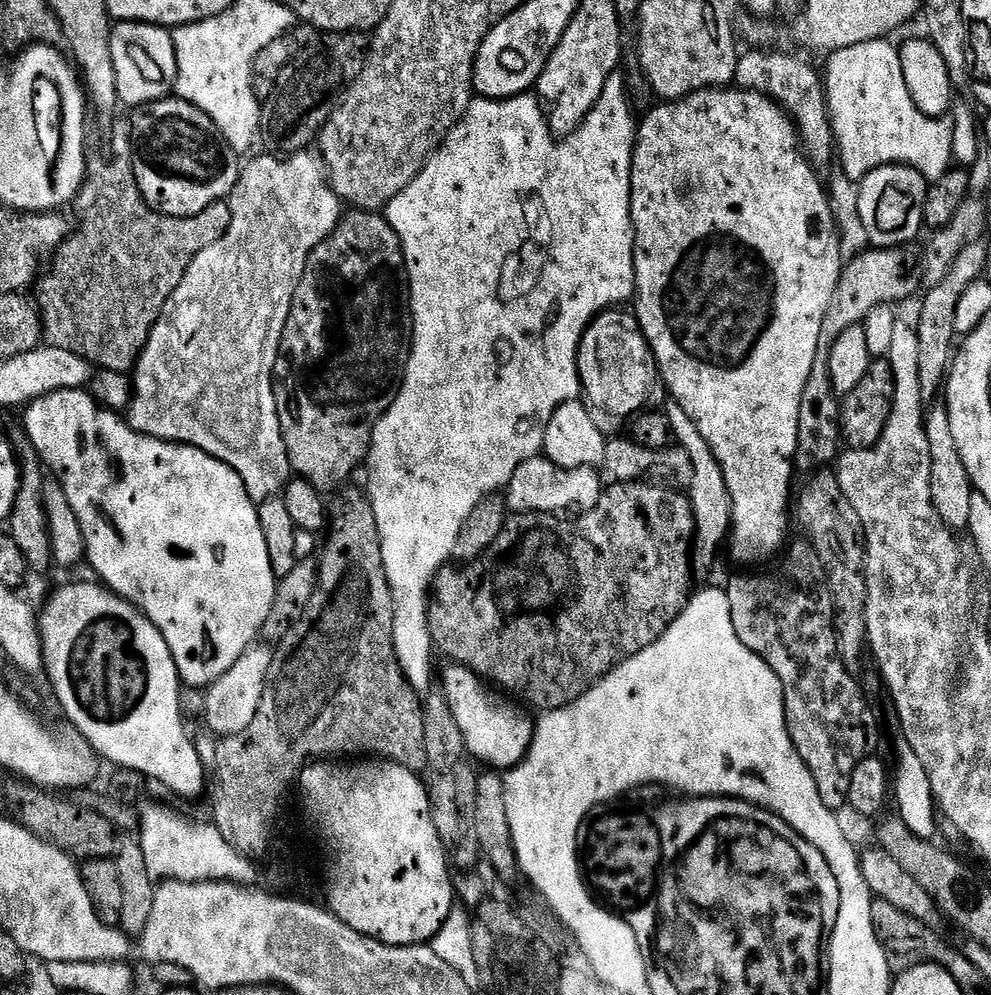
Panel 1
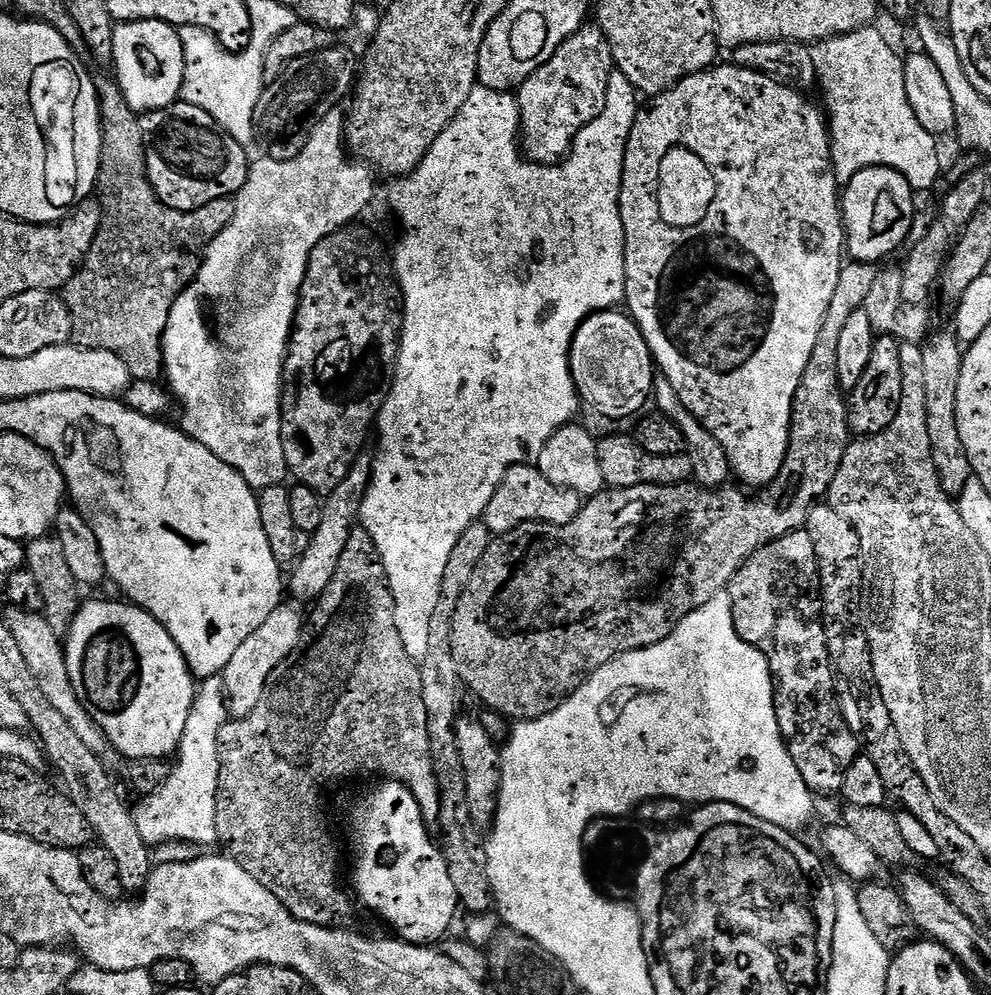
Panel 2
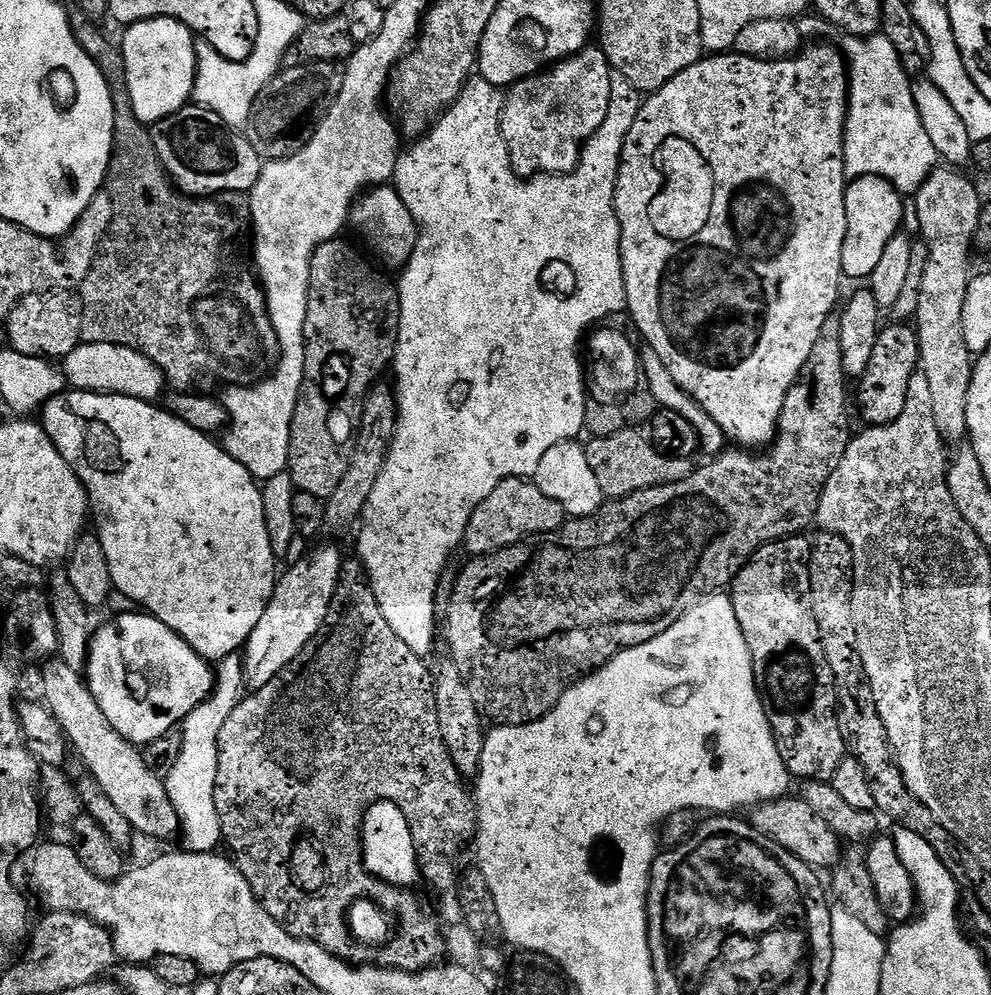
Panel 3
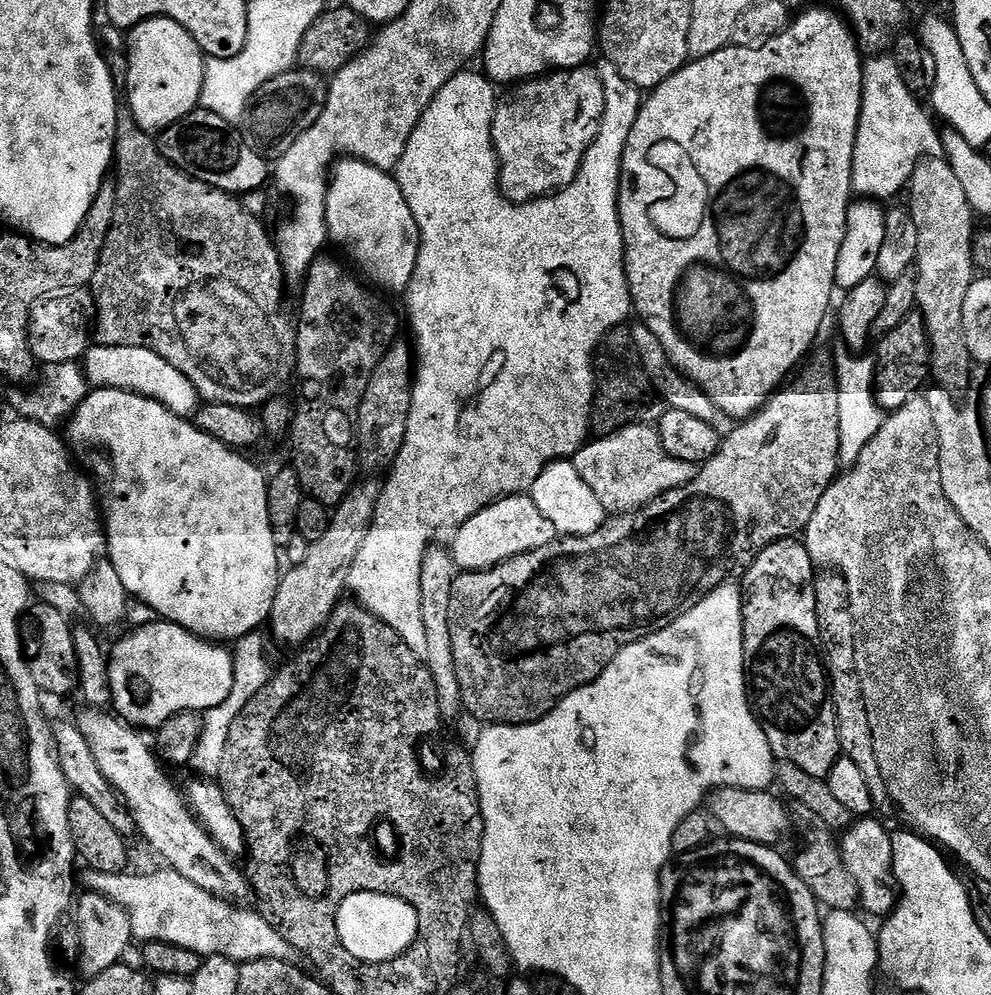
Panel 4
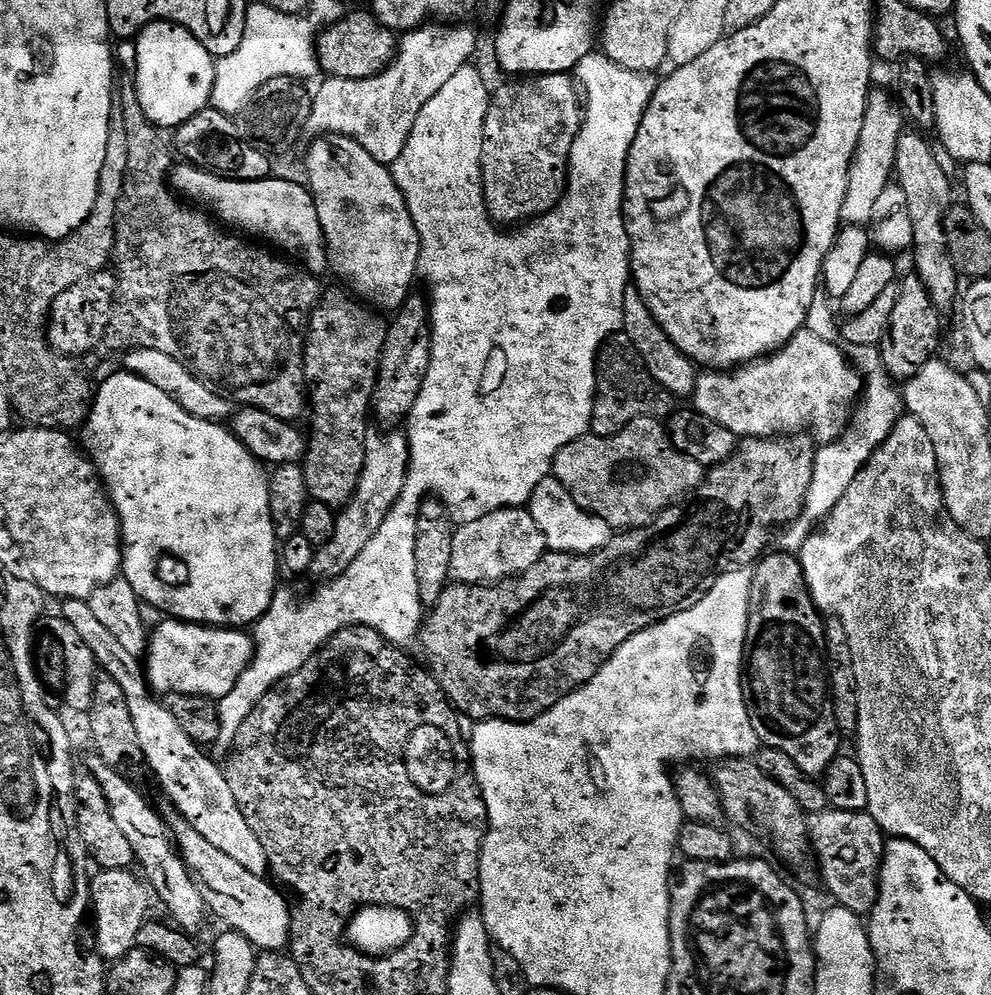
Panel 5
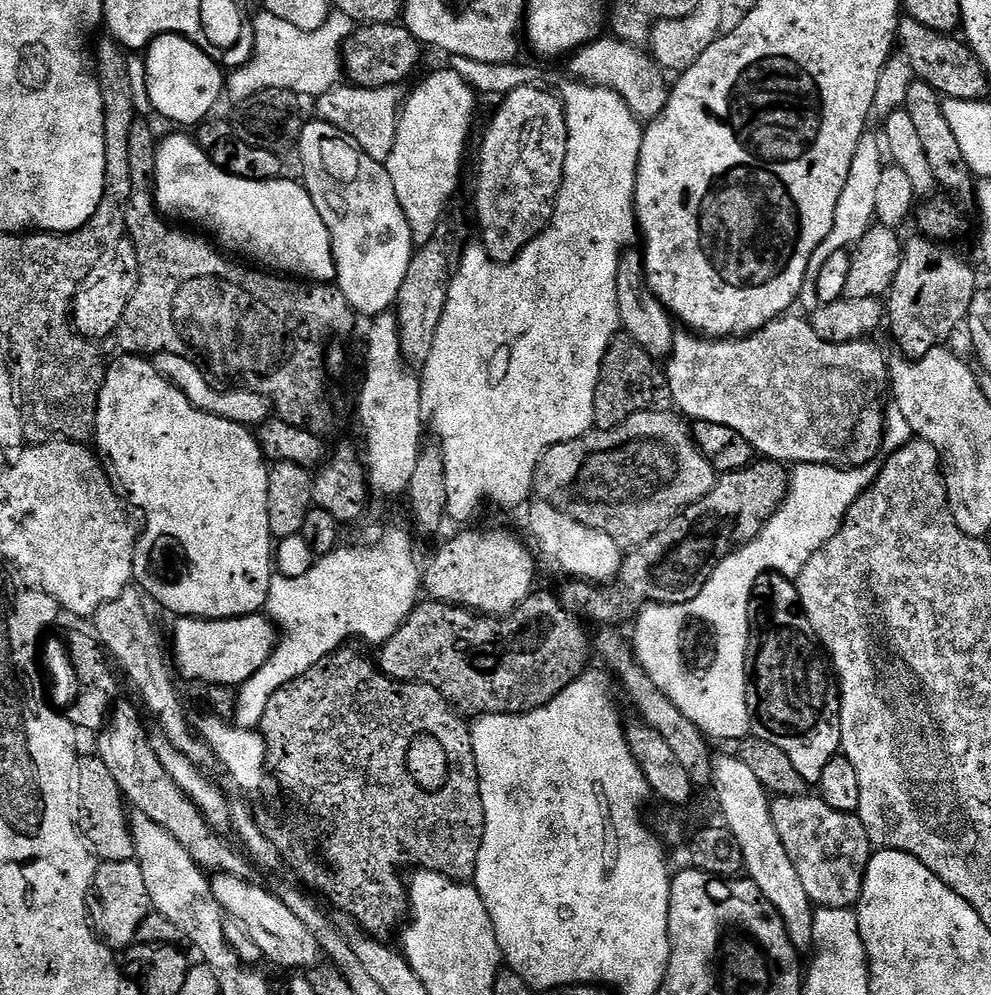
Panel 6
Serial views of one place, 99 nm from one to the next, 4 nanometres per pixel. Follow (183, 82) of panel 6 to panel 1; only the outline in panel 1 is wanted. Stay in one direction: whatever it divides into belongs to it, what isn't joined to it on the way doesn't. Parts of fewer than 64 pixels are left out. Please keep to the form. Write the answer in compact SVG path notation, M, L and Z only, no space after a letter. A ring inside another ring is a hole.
M120 22L112 29L112 57L114 58L114 78L118 78L118 94L124 106L139 106L155 100L165 99L176 86L176 51L172 32L159 24L137 24Z

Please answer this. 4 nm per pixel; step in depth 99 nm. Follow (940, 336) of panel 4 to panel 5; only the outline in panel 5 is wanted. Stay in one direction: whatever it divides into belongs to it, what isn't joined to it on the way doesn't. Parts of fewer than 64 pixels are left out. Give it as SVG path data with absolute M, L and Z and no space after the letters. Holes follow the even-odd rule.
M908 130L901 136L896 151L895 179L902 190L906 190L906 203L910 205L910 222L914 222L914 253L916 252L915 275L920 277L926 286L930 298L936 307L947 310L952 303L957 303L956 291L961 281L958 279L955 266L948 255L944 219L954 205L952 199L952 184L949 173L938 166L933 145L928 145L925 137L919 131Z

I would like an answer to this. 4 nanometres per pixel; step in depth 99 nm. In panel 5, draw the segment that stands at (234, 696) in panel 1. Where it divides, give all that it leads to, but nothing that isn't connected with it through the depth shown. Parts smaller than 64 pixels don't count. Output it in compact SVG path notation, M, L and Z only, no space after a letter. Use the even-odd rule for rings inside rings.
M384 430L381 436L369 435L364 445L366 446L366 458L364 469L360 475L360 481L353 494L351 502L339 509L334 526L334 538L326 542L326 546L315 549L311 571L317 572L320 578L335 578L341 576L349 566L366 550L370 538L382 530L382 522L386 522L386 514L398 502L402 494L402 488L406 486L406 474L408 473L408 437L400 430Z

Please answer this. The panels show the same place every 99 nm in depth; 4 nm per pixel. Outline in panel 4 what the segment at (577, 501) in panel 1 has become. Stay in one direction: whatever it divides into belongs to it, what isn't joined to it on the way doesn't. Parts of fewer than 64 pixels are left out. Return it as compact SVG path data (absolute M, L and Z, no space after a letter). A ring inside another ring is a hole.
M531 495L501 496L490 506L480 508L462 527L451 533L450 551L460 572L481 572L530 550L538 550L557 539L554 522L534 506Z

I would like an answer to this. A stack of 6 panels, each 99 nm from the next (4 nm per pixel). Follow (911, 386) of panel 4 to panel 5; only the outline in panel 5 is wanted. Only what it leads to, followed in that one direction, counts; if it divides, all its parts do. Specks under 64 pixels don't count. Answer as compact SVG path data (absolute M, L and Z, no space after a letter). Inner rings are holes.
M909 274L899 281L900 297L894 305L894 315L890 317L888 335L878 345L882 354L882 362L891 374L893 381L907 382L926 366L926 362L937 355L936 347L940 344L940 316L941 309L930 298L926 286L920 277Z

